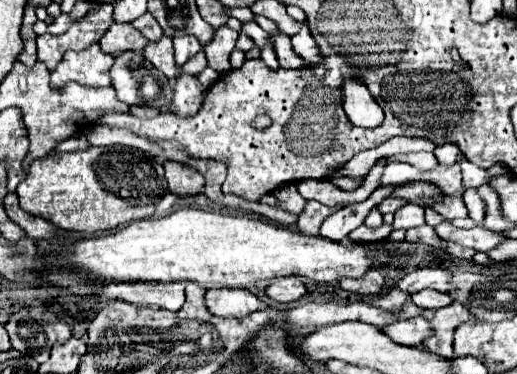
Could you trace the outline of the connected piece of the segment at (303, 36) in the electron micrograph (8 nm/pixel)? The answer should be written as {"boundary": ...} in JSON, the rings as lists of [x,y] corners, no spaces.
{"boundary":[[[302,23],[302,29],[296,35],[292,35],[290,39],[292,39],[292,49],[294,49],[296,55],[300,55],[308,65],[310,63],[318,63],[318,59],[320,59],[318,45],[314,43],[314,39],[312,39],[306,23]]]}

